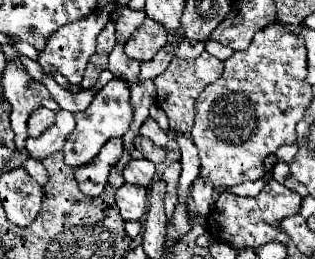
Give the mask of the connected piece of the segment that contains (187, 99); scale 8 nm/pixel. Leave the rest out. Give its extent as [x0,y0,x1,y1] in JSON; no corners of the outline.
[156,53,224,135]

